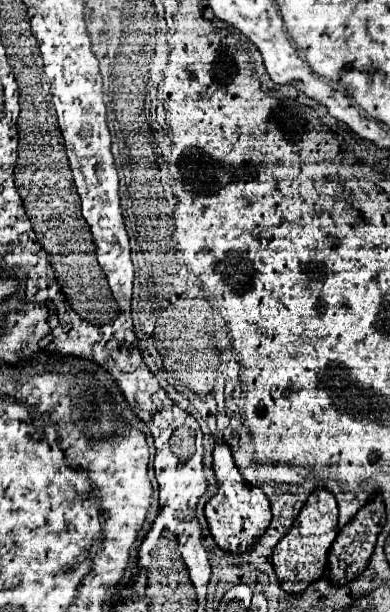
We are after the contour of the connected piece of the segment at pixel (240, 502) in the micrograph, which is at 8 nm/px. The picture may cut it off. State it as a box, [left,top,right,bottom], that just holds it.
[206,442,270,554]

